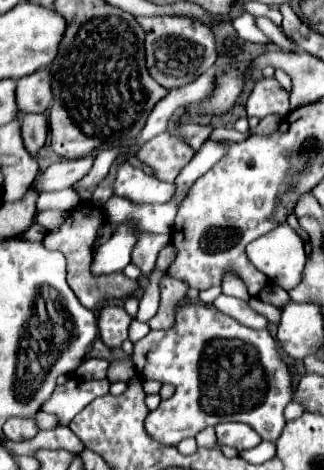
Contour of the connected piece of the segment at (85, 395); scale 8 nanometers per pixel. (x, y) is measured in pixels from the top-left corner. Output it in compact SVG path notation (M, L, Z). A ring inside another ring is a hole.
M70 376L62 386L56 386L52 396L44 402L40 410L48 414L56 414L62 426L68 426L72 418L82 412L94 398L109 393L110 382L103 380L78 380Z

